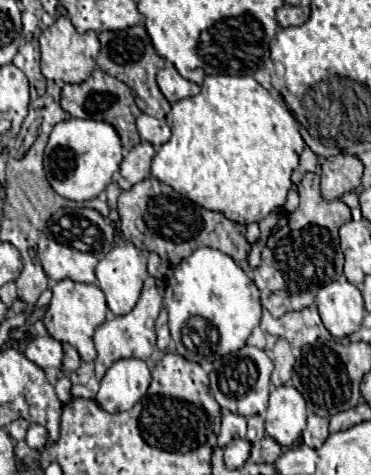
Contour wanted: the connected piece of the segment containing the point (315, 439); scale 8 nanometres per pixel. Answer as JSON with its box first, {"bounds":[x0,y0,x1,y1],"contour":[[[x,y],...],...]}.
{"bounds":[302,415,330,447],"contour":[[[310,415],[307,419],[306,428],[302,433],[302,442],[310,447],[320,447],[326,441],[328,435],[330,435],[328,419],[318,417],[318,415]]]}

